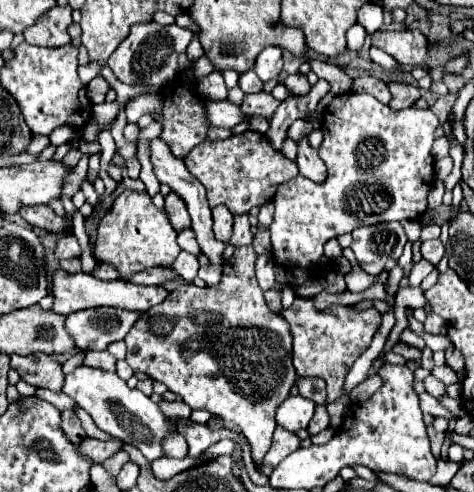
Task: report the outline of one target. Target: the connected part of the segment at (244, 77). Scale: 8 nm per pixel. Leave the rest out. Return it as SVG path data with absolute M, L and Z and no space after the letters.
M247 70L239 76L239 88L243 90L243 94L257 94L263 90L263 82L253 70Z

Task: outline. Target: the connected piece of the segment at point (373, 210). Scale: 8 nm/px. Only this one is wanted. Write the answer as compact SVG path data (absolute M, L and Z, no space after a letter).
M347 92L347 94L341 94L341 96L335 96L333 102L325 108L325 114L323 114L323 144L319 146L319 156L323 158L325 166L327 166L327 180L325 184L313 184L311 180L305 180L303 176L297 176L285 184L281 184L281 188L277 188L277 194L273 198L275 202L275 214L273 214L273 222L269 226L271 230L271 250L273 250L273 262L277 266L283 266L283 268L303 268L307 272L315 272L315 270L321 270L321 258L323 258L323 244L327 240L331 240L333 236L341 236L341 234L347 234L347 232L353 232L353 228L359 228L361 224L377 224L377 222L385 222L385 220L417 220L425 214L427 210L427 194L435 182L435 170L433 170L433 156L431 156L431 146L433 146L433 132L435 128L439 126L439 120L437 116L431 112L431 110L419 110L415 106L411 108L405 108L405 110L391 110L389 106L381 104L375 96L371 94L359 94L359 92Z

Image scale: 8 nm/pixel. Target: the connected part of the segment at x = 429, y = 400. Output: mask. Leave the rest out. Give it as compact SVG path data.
M423 392L421 396L421 410L423 414L431 414L431 416L441 416L447 418L447 420L456 419L456 417L447 408L441 406L441 402L433 396L429 396L427 392Z

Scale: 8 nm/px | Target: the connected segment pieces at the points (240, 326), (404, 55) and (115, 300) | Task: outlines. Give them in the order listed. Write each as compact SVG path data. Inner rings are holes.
M253 246L235 248L231 260L223 264L221 294L217 288L205 286L205 294L193 294L193 304L163 302L157 306L157 310L153 310L153 320L137 320L137 324L133 324L125 336L125 344L127 364L135 372L143 372L151 380L165 384L193 410L207 410L219 418L227 418L239 424L243 436L249 440L253 464L261 466L277 426L273 412L277 410L277 404L281 404L281 400L285 400L289 394L297 374L291 364L293 336L289 324L281 314L275 314L267 308L263 292L255 280L255 260L257 254Z
M419 30L401 32L375 32L373 46L393 56L399 64L419 66L427 58L427 38Z
M57 270L53 276L53 312L57 314L73 314L79 310L87 308L101 308L101 306L111 306L111 308L123 308L123 310L139 310L147 312L151 306L161 304L167 298L167 290L163 286L135 286L125 280L111 280L111 282L101 282L91 274L79 272L79 274L67 274L65 270Z

